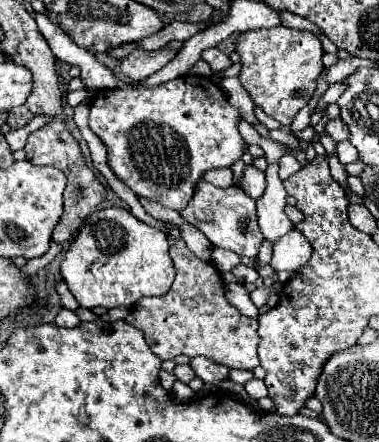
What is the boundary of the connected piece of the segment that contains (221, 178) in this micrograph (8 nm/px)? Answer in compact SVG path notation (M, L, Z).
M227 168L227 170L213 170L211 174L205 174L203 180L211 182L215 186L225 188L225 186L231 186L233 184L233 172L231 172L231 168Z

